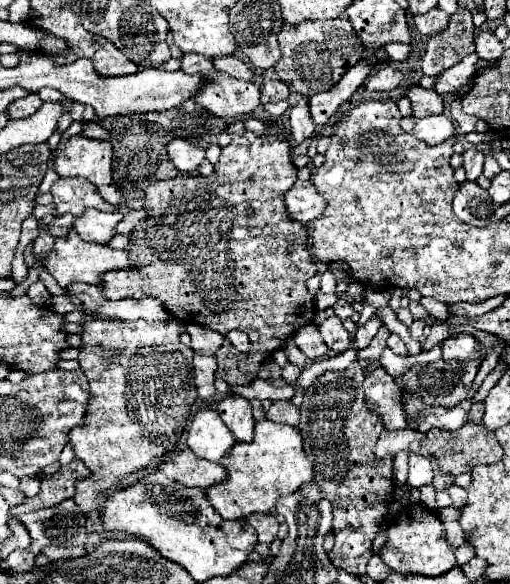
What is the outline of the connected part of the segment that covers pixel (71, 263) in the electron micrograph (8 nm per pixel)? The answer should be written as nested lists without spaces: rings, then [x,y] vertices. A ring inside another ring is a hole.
[[[74,230],[68,232],[66,238],[56,238],[54,248],[38,258],[42,262],[42,266],[58,280],[58,284],[62,288],[66,288],[72,282],[86,282],[86,284],[98,284],[100,276],[110,272],[110,270],[126,270],[128,268],[128,252],[126,250],[112,250],[104,244],[92,244],[92,242],[84,242]]]

